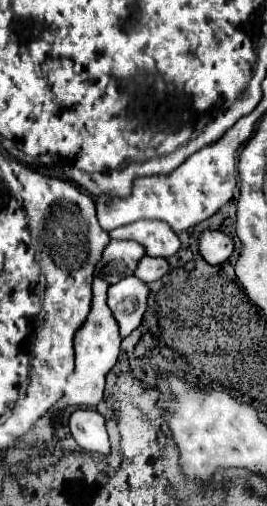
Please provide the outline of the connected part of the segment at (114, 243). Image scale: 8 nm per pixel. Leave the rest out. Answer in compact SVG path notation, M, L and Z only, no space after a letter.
M110 240L104 248L94 276L104 278L108 284L116 284L126 276L132 276L138 260L144 256L144 248L132 240Z

